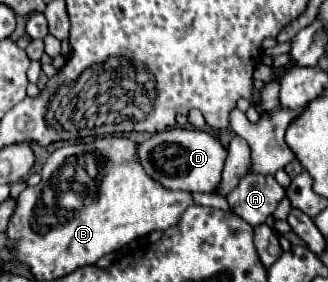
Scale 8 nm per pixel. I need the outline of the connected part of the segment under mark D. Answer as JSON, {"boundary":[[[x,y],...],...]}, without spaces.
{"boundary":[[[174,127],[164,133],[156,133],[138,147],[144,169],[148,171],[148,175],[152,175],[152,179],[164,183],[164,187],[190,193],[218,193],[226,149],[214,135],[198,129]]]}

